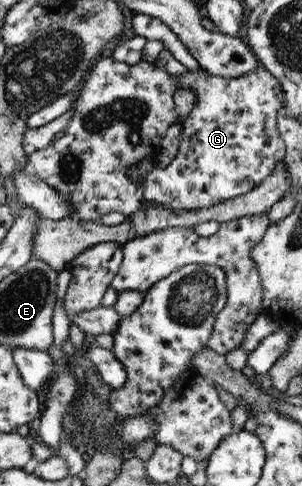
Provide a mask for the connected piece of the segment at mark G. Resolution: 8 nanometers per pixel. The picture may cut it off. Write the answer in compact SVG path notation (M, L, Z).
M262 65L256 71L232 79L210 75L204 69L174 76L178 78L178 89L194 91L197 101L185 119L178 120L182 124L182 136L174 161L163 168L154 167L146 175L143 201L148 205L158 203L160 207L172 211L197 210L219 206L222 201L234 199L262 184L276 168L276 162L286 155L285 143L277 127L279 109L285 98L282 83Z

